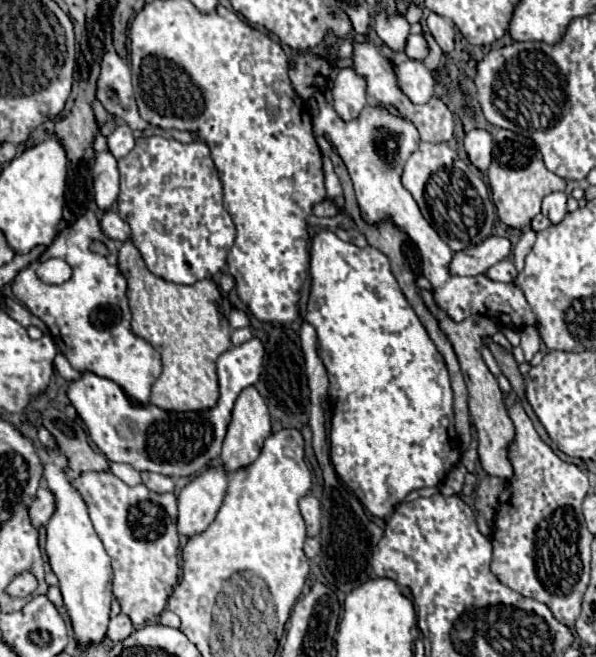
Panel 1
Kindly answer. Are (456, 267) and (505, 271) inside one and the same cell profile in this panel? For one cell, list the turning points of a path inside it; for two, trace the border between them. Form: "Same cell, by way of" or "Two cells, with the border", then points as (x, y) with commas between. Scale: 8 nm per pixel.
Two cells, with the border (486, 274), (490, 268), (493, 268), (493, 265), (511, 257)

